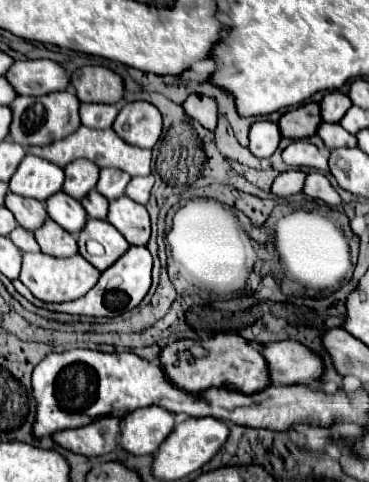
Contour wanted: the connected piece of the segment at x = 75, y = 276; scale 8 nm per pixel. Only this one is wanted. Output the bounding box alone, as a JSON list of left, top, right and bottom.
[19,253,101,303]

